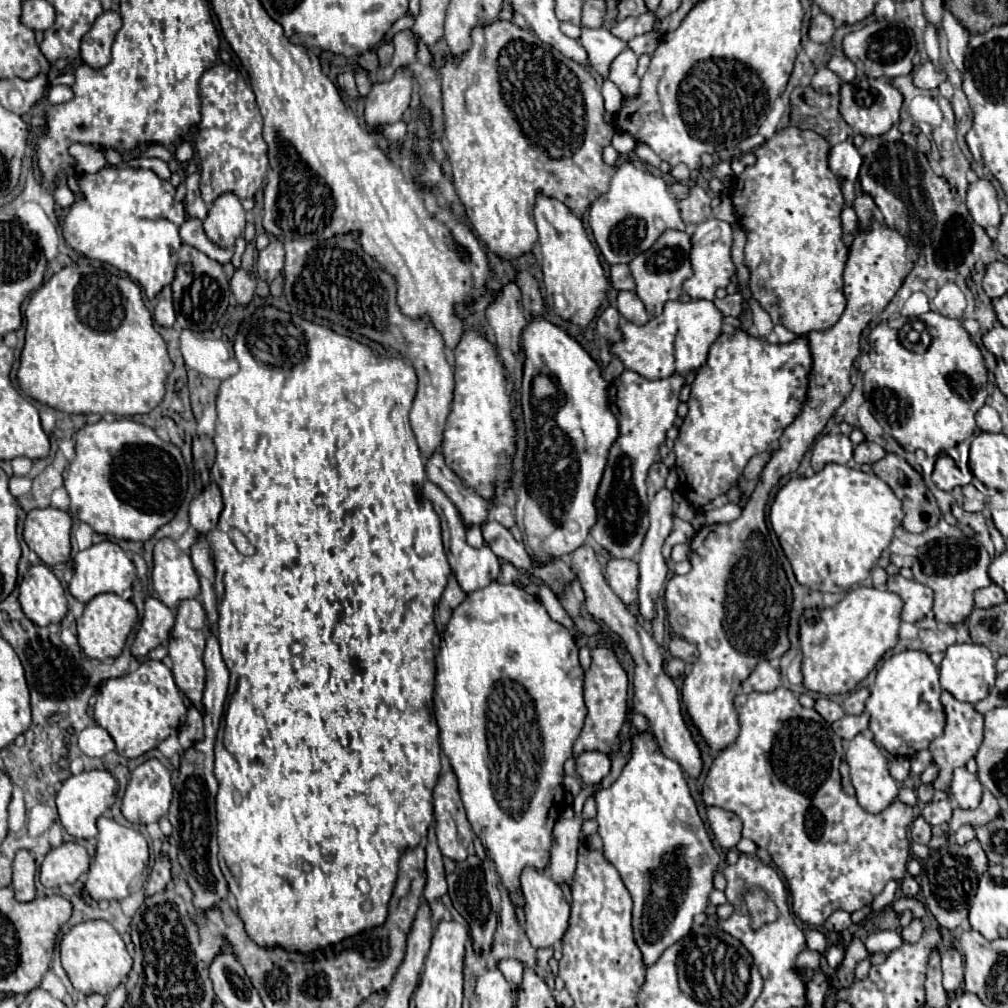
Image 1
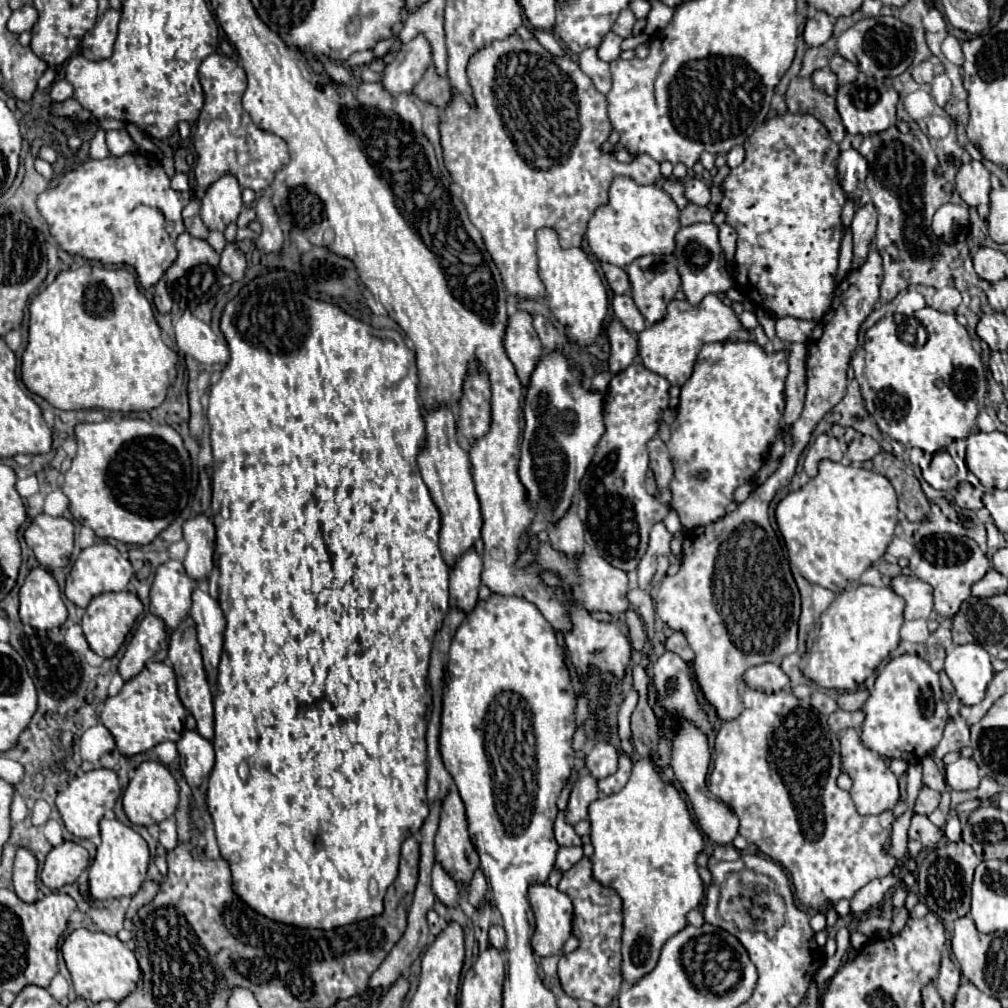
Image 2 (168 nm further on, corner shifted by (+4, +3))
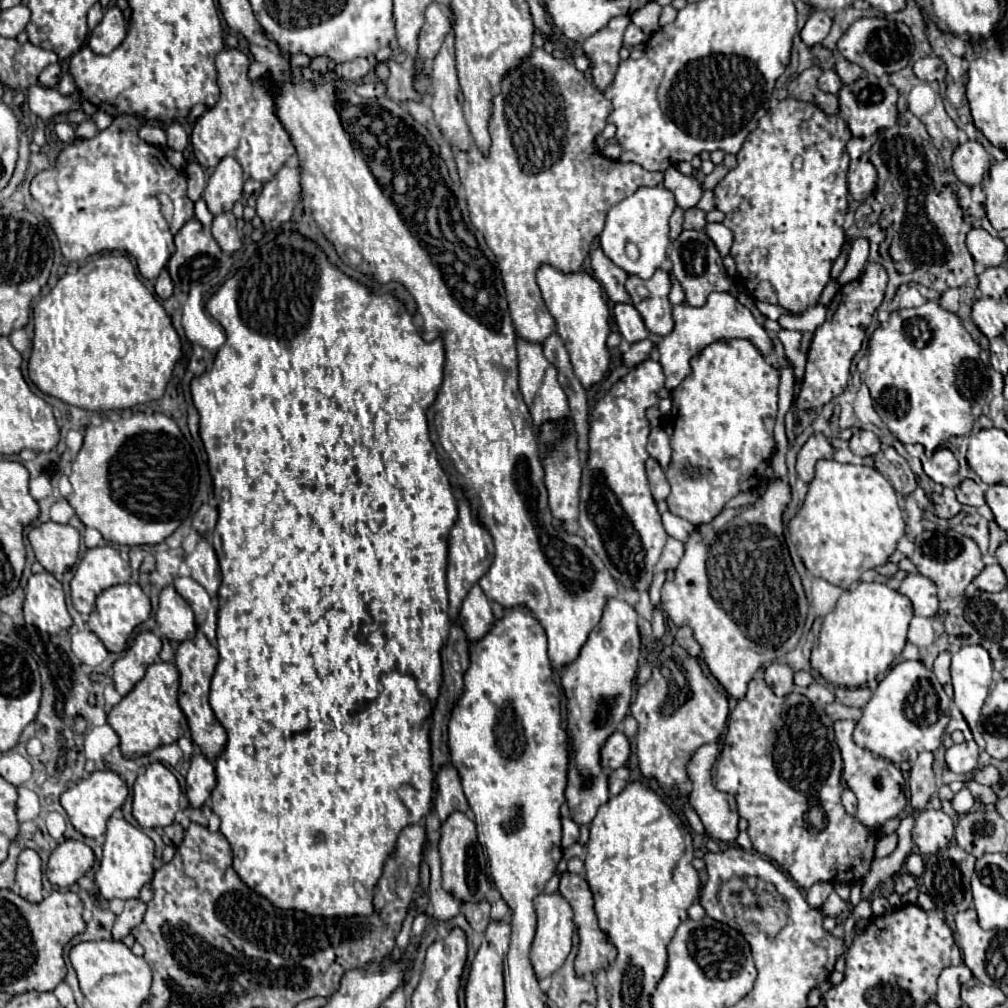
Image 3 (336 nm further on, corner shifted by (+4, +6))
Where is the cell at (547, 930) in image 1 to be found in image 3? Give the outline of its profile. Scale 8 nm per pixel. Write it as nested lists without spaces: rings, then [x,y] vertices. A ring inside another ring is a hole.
[[[559,893],[537,895],[535,897],[535,911],[537,911],[537,933],[535,933],[533,947],[531,947],[531,963],[533,963],[537,979],[541,981],[543,977],[549,977],[563,967],[563,963],[573,947],[575,923],[573,923],[571,905]]]

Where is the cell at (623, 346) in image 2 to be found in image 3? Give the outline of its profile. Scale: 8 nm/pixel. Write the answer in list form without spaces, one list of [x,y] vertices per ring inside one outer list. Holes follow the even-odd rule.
[[[643,339],[639,343],[633,343],[625,353],[623,353],[623,361],[627,367],[635,367],[639,363],[643,363],[645,359],[651,357],[651,353],[655,351],[655,343],[649,339]]]

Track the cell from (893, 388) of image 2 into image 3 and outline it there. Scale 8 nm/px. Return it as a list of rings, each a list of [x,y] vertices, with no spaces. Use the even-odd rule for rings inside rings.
[[[927,301],[927,303],[923,303],[923,307],[917,307],[915,315],[923,317],[927,321],[927,327],[931,331],[929,343],[923,349],[919,349],[913,343],[913,339],[907,335],[905,321],[899,315],[899,311],[891,313],[889,321],[881,323],[875,329],[875,333],[871,335],[871,339],[869,339],[869,351],[867,351],[869,367],[865,371],[863,381],[865,381],[865,385],[871,391],[871,397],[873,397],[873,403],[875,403],[875,411],[887,423],[889,431],[903,445],[907,445],[907,443],[921,443],[927,451],[933,451],[937,447],[948,448],[959,463],[967,463],[966,452],[969,443],[965,435],[969,435],[971,429],[973,429],[973,421],[975,421],[973,405],[975,405],[975,401],[985,399],[985,395],[989,391],[987,367],[979,359],[981,347],[965,331],[965,327],[961,325],[959,317],[955,313],[943,309],[935,301]]]

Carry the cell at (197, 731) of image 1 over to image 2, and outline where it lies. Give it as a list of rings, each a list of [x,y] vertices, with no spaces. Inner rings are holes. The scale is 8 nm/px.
[[[185,730],[177,742],[181,770],[189,786],[199,786],[213,768],[213,744],[195,730]]]

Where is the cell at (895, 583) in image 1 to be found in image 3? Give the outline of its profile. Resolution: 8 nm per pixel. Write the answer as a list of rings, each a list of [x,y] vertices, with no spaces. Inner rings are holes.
[[[907,575],[901,581],[899,593],[903,593],[905,597],[911,599],[915,615],[921,617],[933,617],[939,609],[939,601],[937,601],[937,587],[935,583],[925,577],[925,575]]]

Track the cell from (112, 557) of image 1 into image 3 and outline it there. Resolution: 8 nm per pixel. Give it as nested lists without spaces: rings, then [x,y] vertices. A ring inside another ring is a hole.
[[[111,545],[89,549],[71,581],[73,607],[81,615],[89,615],[95,609],[95,597],[103,589],[127,583],[129,577],[131,567],[121,559],[117,549],[113,549]]]

